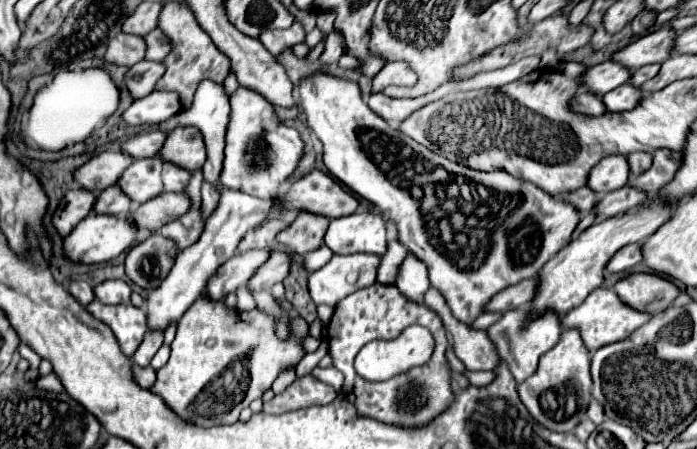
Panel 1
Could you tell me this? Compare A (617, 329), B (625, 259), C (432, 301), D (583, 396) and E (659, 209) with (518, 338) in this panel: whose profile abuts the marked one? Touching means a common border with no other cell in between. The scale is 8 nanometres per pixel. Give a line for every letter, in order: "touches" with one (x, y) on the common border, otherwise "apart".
A: touches (560, 323)
B: apart
C: touches (493, 343)
D: touches (540, 357)
E: touches (542, 313)

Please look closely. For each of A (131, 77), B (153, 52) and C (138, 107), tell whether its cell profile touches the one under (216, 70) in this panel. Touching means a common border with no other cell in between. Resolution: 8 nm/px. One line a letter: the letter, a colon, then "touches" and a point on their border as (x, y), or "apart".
A: touches (161, 76)
B: touches (169, 43)
C: touches (175, 93)

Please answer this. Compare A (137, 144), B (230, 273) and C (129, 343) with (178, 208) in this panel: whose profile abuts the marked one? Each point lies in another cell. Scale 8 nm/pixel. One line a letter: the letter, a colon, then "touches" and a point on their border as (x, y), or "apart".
A: apart
B: apart
C: apart

